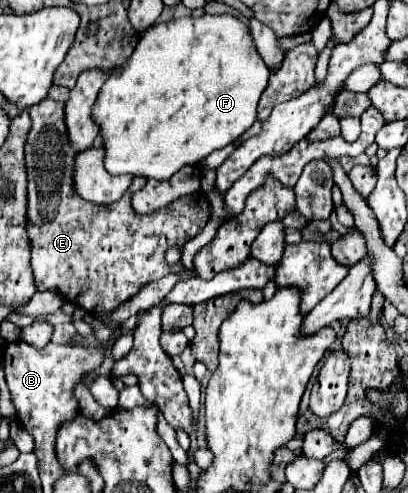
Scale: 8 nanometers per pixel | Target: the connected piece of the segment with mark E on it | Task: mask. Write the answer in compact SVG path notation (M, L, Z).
M50 97L42 99L40 103L32 105L28 109L30 119L32 119L32 129L26 141L26 171L28 171L28 239L32 245L32 271L36 279L36 289L38 291L58 291L66 301L74 303L76 307L82 307L90 315L102 319L106 325L112 329L116 327L110 319L110 315L130 297L134 297L142 285L162 279L168 273L176 273L180 281L196 277L194 271L186 271L182 265L170 267L164 259L164 253L170 245L182 247L188 239L198 235L208 217L208 201L206 195L190 195L190 197L180 197L172 201L170 205L148 213L140 215L132 209L130 197L134 191L144 187L144 179L134 179L128 191L122 195L120 201L112 205L94 205L94 203L84 203L74 191L72 191L72 163L76 159L76 153L72 151L72 145L68 143L68 133L64 131L64 103L54 101Z

